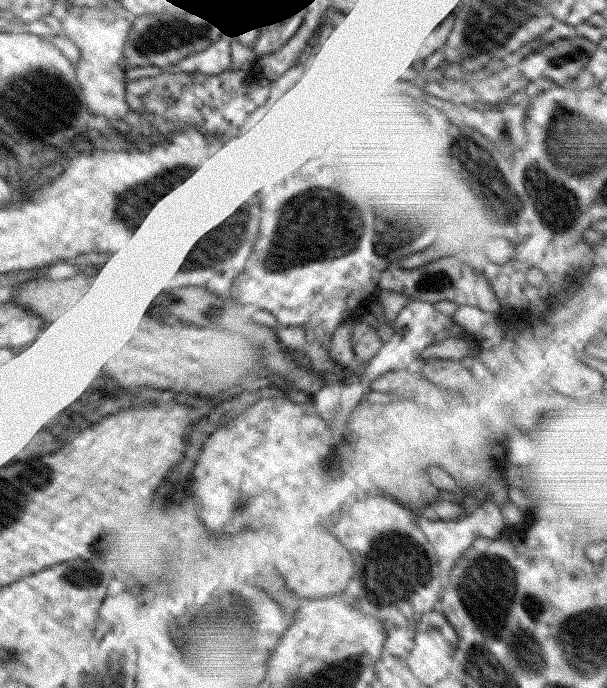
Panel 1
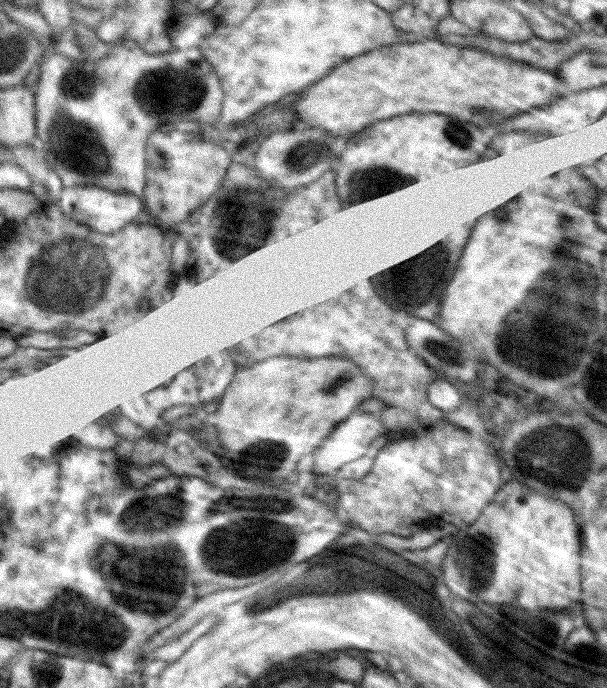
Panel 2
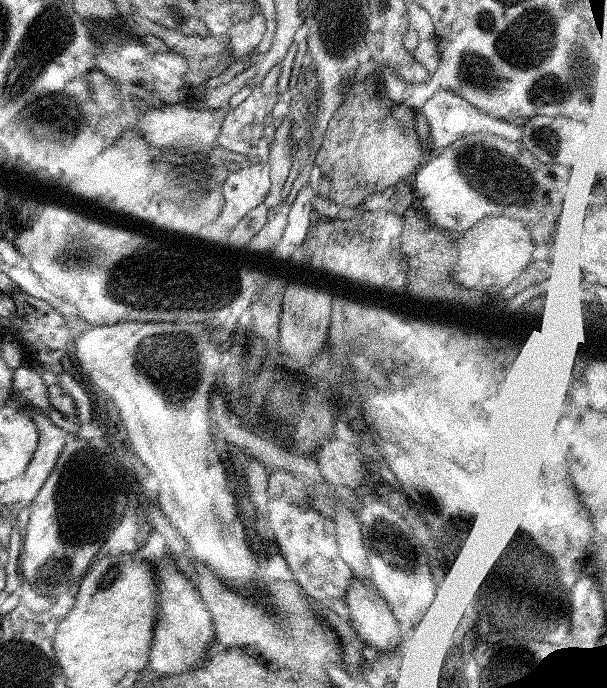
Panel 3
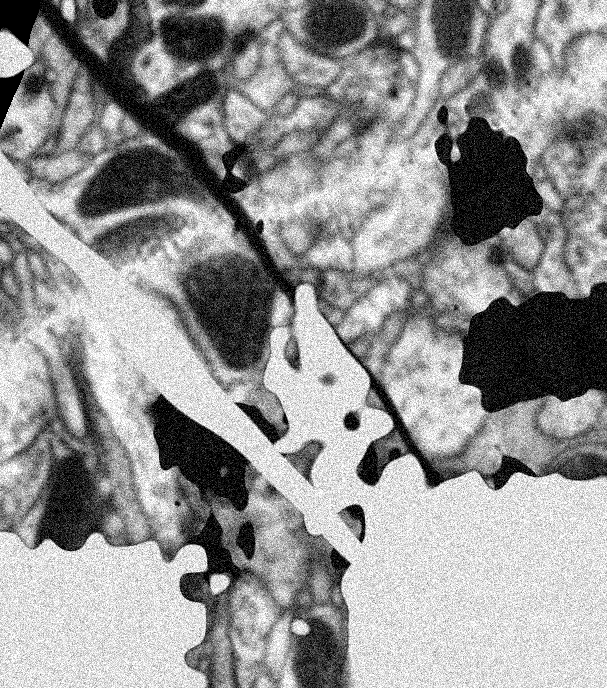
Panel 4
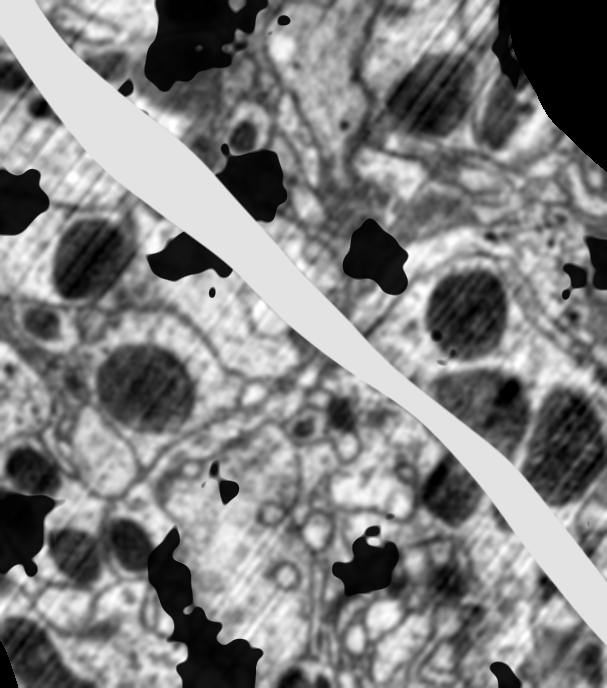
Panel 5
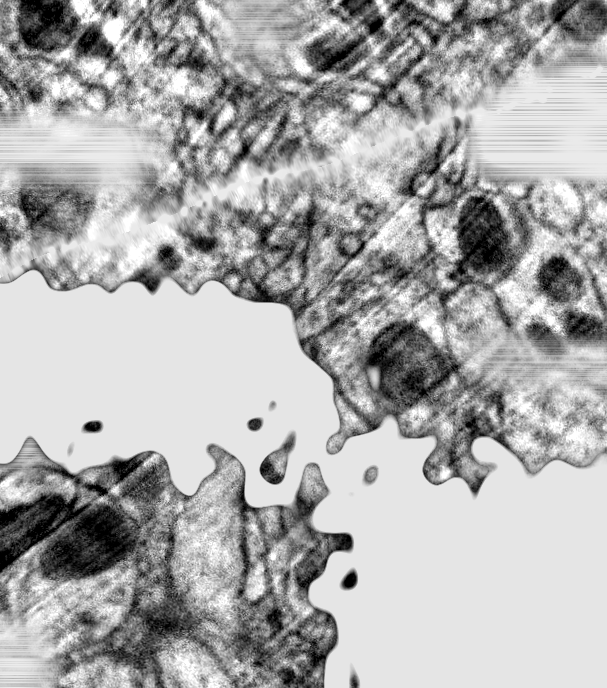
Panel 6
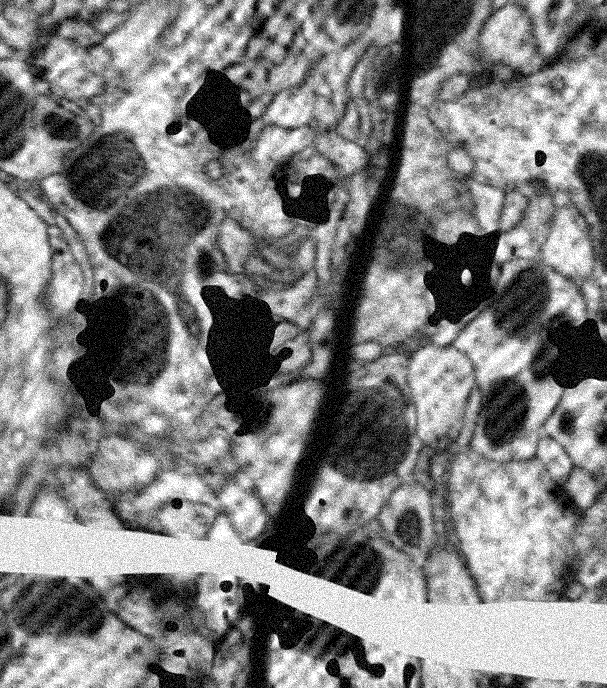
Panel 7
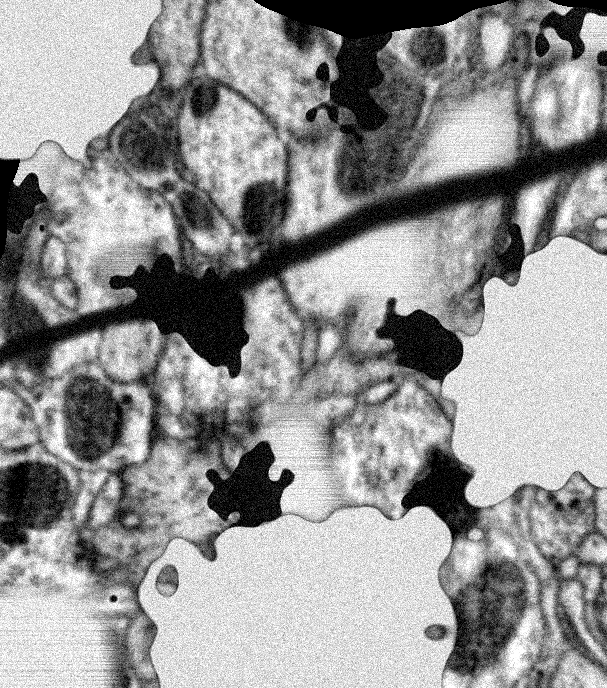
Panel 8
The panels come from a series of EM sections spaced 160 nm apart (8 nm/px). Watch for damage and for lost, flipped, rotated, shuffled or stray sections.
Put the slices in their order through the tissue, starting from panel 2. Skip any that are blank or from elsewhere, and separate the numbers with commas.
2, 7, 5, 6, 8, 1, 3, 4

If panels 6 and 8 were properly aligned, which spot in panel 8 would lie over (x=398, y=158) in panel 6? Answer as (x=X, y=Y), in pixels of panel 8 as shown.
(x=157, y=528)

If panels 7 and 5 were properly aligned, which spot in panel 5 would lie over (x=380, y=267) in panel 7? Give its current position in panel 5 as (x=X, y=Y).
(x=227, y=527)

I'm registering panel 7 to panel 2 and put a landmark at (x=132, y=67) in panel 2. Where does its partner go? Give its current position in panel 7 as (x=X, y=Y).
(x=538, y=382)

